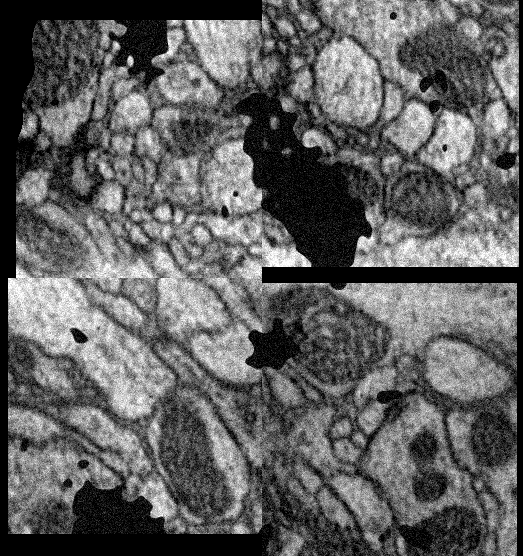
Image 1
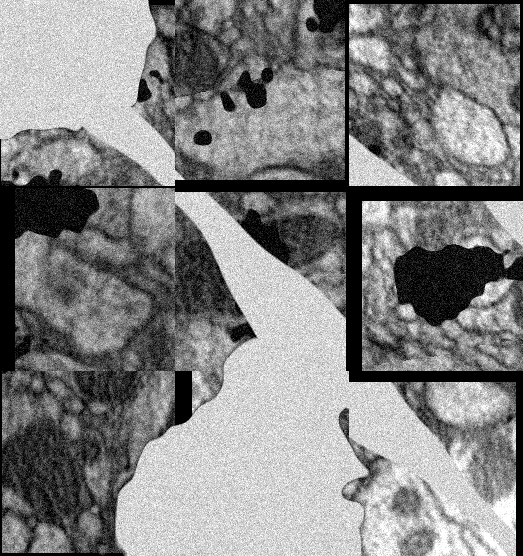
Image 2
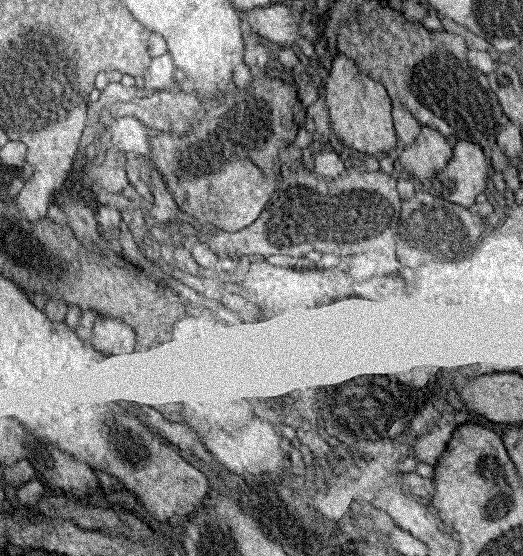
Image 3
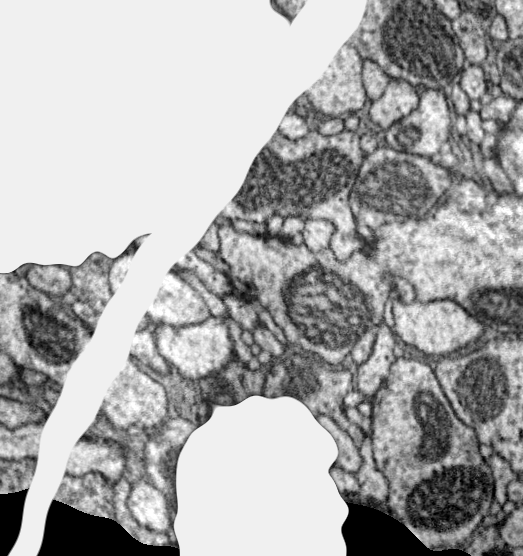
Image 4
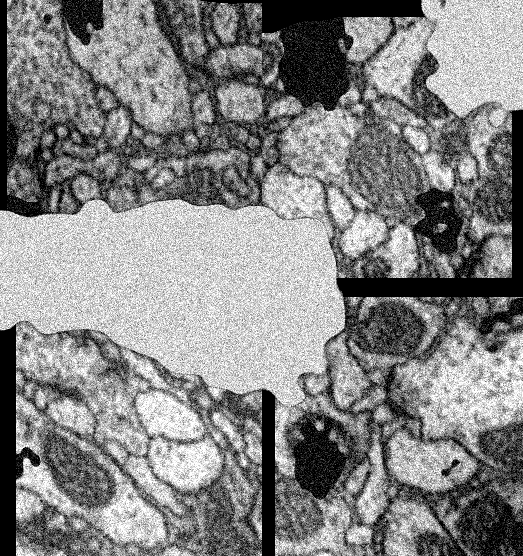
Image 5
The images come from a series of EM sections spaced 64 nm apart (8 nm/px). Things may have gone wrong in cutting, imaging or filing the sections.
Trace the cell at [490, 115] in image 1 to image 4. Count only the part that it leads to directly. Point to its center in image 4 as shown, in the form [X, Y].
[473, 81]

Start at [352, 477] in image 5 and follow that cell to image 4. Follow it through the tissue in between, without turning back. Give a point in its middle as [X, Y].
[361, 353]

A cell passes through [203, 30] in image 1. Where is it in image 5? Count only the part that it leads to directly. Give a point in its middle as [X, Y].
[113, 29]

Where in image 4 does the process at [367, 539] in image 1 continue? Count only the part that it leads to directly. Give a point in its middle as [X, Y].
[373, 486]

